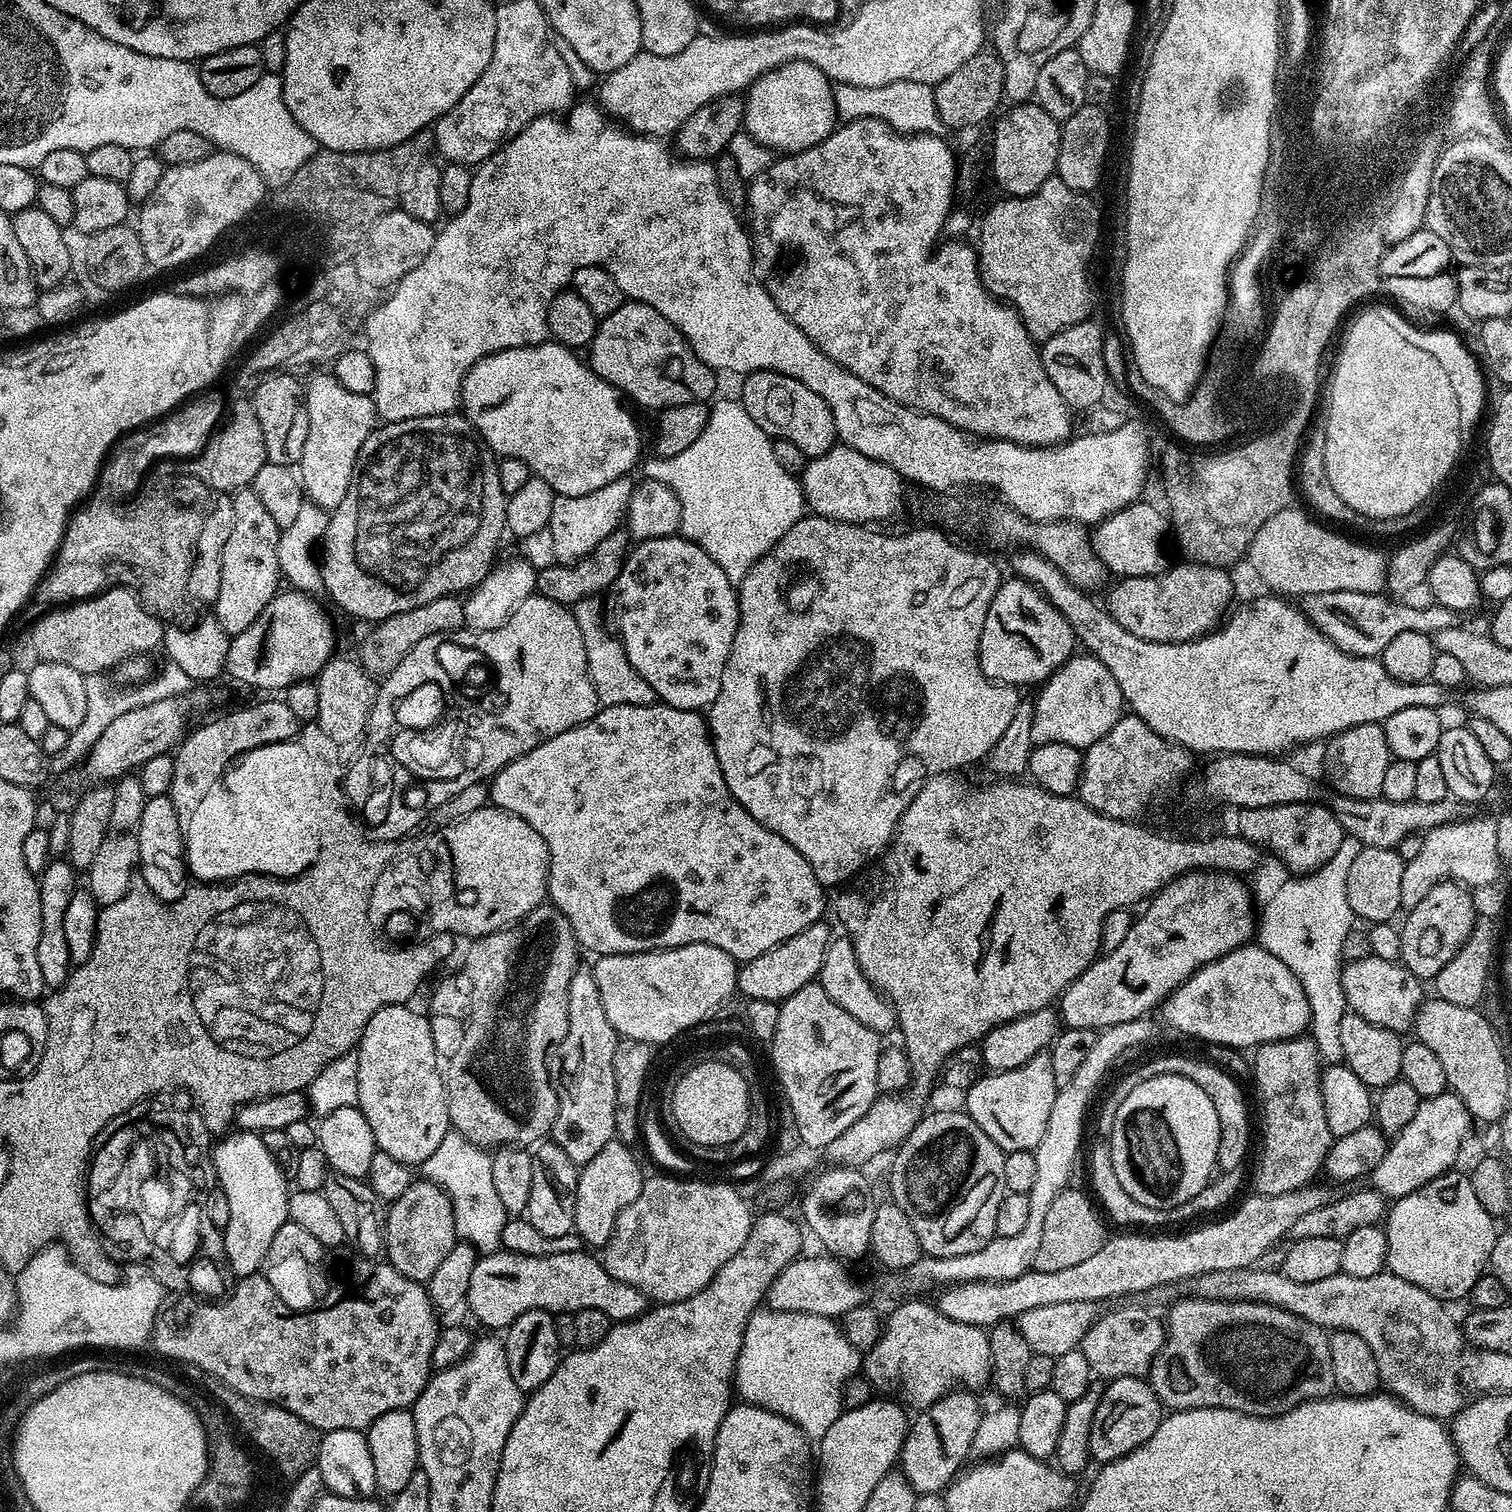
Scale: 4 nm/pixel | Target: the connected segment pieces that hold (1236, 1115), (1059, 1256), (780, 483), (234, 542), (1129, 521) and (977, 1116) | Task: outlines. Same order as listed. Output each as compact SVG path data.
M1156 1056L1153 1060L1138 1065L1133 1072L1126 1073L1113 1086L1112 1093L1105 1098L1104 1105L1100 1108L1100 1121L1097 1122L1096 1128L1104 1135L1104 1138L1111 1137L1114 1114L1118 1114L1118 1106L1122 1106L1122 1102L1126 1102L1126 1094L1130 1094L1130 1090L1134 1090L1134 1086L1138 1086L1140 1081L1166 1074L1190 1078L1190 1082L1198 1082L1198 1086L1202 1086L1202 1090L1206 1090L1206 1098L1210 1098L1210 1102L1214 1102L1214 1111L1218 1113L1220 1141L1218 1142L1216 1163L1220 1171L1219 1175L1209 1180L1202 1191L1194 1194L1194 1198L1190 1198L1190 1202L1182 1202L1182 1206L1173 1208L1142 1206L1142 1202L1134 1202L1134 1198L1130 1198L1130 1194L1126 1194L1122 1182L1118 1182L1118 1174L1114 1174L1114 1162L1109 1141L1100 1140L1093 1146L1092 1157L1088 1160L1088 1168L1092 1171L1093 1189L1091 1188L1091 1191L1111 1223L1113 1220L1116 1224L1145 1224L1148 1227L1145 1229L1156 1230L1159 1229L1156 1228L1159 1224L1180 1224L1183 1220L1192 1220L1195 1216L1202 1215L1203 1212L1216 1212L1219 1208L1224 1207L1227 1209L1237 1199L1236 1191L1240 1188L1240 1176L1232 1171L1248 1156L1248 1135L1252 1132L1251 1126L1248 1125L1248 1104L1244 1101L1244 1092L1240 1089L1242 1084L1239 1079L1212 1062L1205 1063L1203 1064L1200 1060L1191 1060L1188 1056Z
M1069 1186L1062 1190L1062 1194L1058 1194L1058 1198L1054 1198L1054 1202L1050 1202L1050 1211L1046 1213L1046 1222L1042 1226L1042 1243L1039 1244L1032 1263L1035 1271L1066 1270L1102 1250L1106 1239L1106 1220L1098 1211L1093 1197L1085 1192L1079 1192L1076 1186Z
M733 398L711 405L706 430L702 430L696 441L682 450L682 454L643 461L643 475L647 479L662 482L676 492L680 503L680 532L686 539L702 546L702 550L706 550L706 554L710 554L710 558L722 566L722 571L733 586L739 586L744 581L751 568L806 512L801 481L779 464L772 442L773 437L765 434L762 426L758 426L758 422L746 414L743 403Z
M250 486L241 488L231 500L232 529L228 537L222 540L221 585L214 605L214 615L222 630L226 630L229 637L234 637L255 622L281 587L278 542L282 530L270 518L258 494L254 494Z
M1143 502L1128 504L1122 510L1114 514L1105 516L1098 524L1091 529L1090 539L1092 548L1096 551L1100 561L1104 563L1105 569L1109 573L1117 572L1117 577L1126 576L1152 576L1156 572L1164 571L1166 561L1164 561L1164 532L1166 536L1166 518L1158 514L1151 506Z
M1039 1052L1030 1058L1030 1062L1018 1066L1018 1070L981 1076L974 1086L968 1088L964 1107L974 1123L1005 1153L1018 1150L1031 1152L1038 1142L1042 1142L1042 1134L1046 1134L1046 1122L1054 1107L1057 1091L1054 1070L1050 1070L1050 1058L1047 1052Z

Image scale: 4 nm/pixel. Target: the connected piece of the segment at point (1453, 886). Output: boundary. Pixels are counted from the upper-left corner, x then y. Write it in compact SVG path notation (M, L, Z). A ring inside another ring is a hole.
M1444 880L1436 884L1418 902L1418 906L1407 909L1408 916L1400 928L1402 938L1402 950L1400 960L1405 968L1408 968L1414 975L1421 978L1434 978L1464 943L1468 941L1468 935L1476 924L1478 909L1472 901L1473 893L1465 885L1458 884L1454 880Z

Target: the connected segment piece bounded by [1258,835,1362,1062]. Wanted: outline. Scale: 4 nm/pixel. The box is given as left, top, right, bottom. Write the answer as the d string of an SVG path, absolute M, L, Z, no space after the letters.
M1345 835L1342 846L1318 870L1288 878L1272 896L1258 920L1258 944L1278 962L1292 971L1304 987L1306 1002L1310 1002L1310 1038L1324 1062L1343 1061L1341 1027L1348 1003L1342 990L1342 941L1354 927L1350 898L1346 898L1346 874L1358 858L1362 845L1352 836Z

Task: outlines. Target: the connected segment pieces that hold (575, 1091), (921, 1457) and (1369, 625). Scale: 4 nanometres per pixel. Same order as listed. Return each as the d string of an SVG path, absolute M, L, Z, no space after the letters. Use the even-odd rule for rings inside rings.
M577 966L570 978L568 990L568 1029L558 1045L560 1069L555 1069L554 1083L560 1109L550 1136L562 1146L577 1166L582 1166L616 1136L616 1079L614 1078L614 1050L618 1033L610 1026L606 1010L602 1010L602 998L598 994L598 982L592 968Z
M957 1390L938 1398L920 1416L911 1421L908 1437L904 1440L904 1449L898 1461L905 1478L918 1494L924 1492L943 1493L949 1484L965 1467L964 1459L972 1448L972 1436L976 1433L982 1415L982 1407L976 1401L977 1393L972 1390Z
M1324 591L1322 594L1303 597L1302 611L1312 624L1343 652L1352 656L1373 658L1384 652L1387 643L1395 635L1405 633L1406 630L1418 630L1431 635L1460 622L1459 613L1435 602L1429 604L1430 606L1418 607L1404 602L1372 592Z

